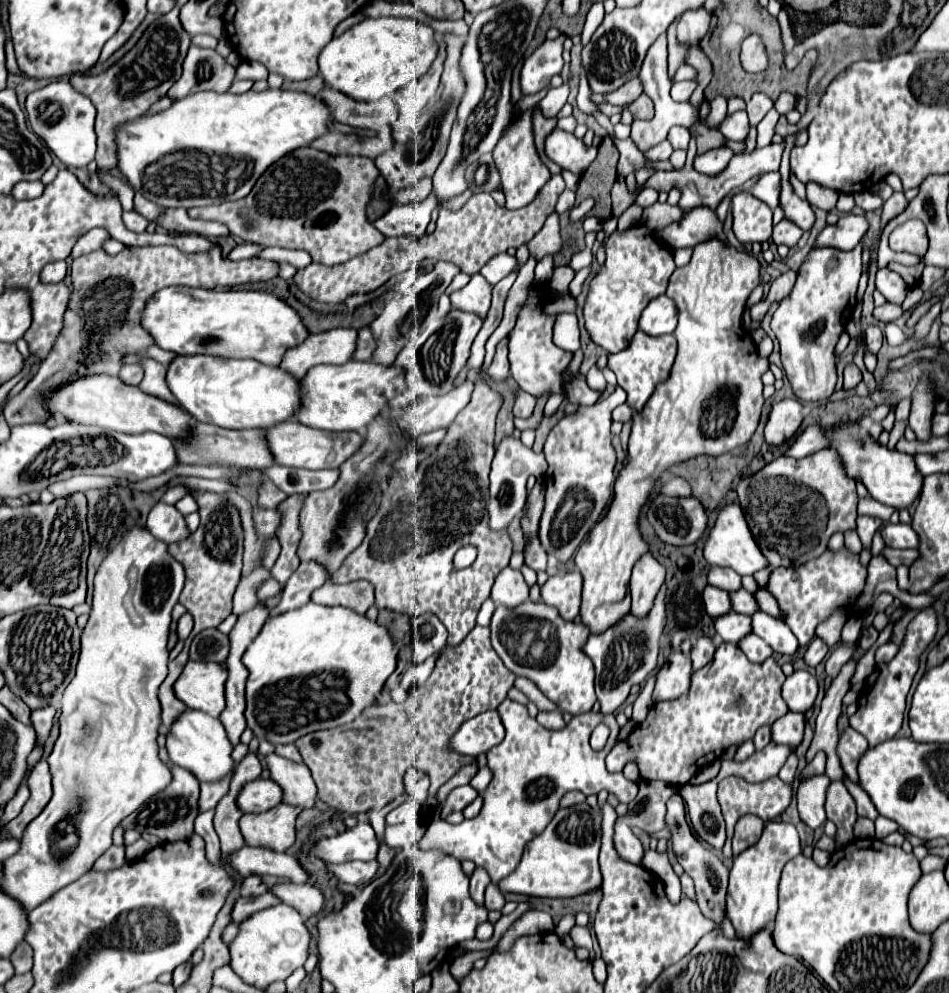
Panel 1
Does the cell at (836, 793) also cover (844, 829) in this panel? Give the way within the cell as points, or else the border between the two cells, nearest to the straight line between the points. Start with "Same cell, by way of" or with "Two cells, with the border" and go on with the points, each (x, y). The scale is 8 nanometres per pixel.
Same cell, by way of (840, 810)

